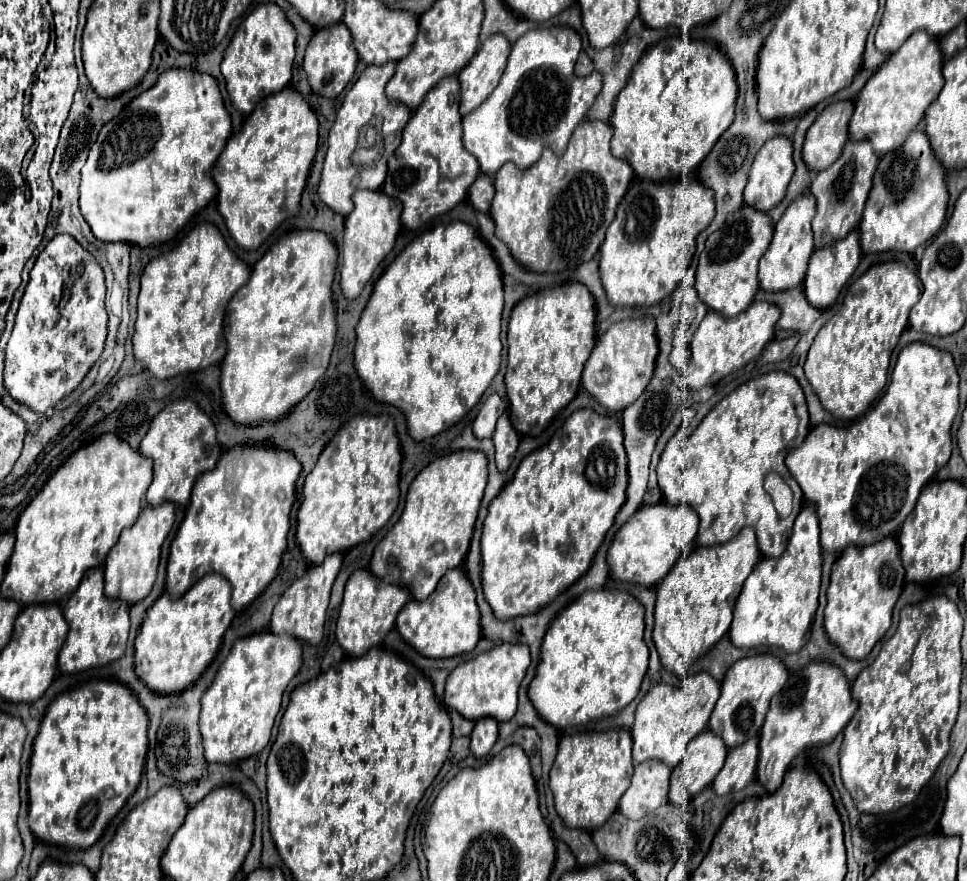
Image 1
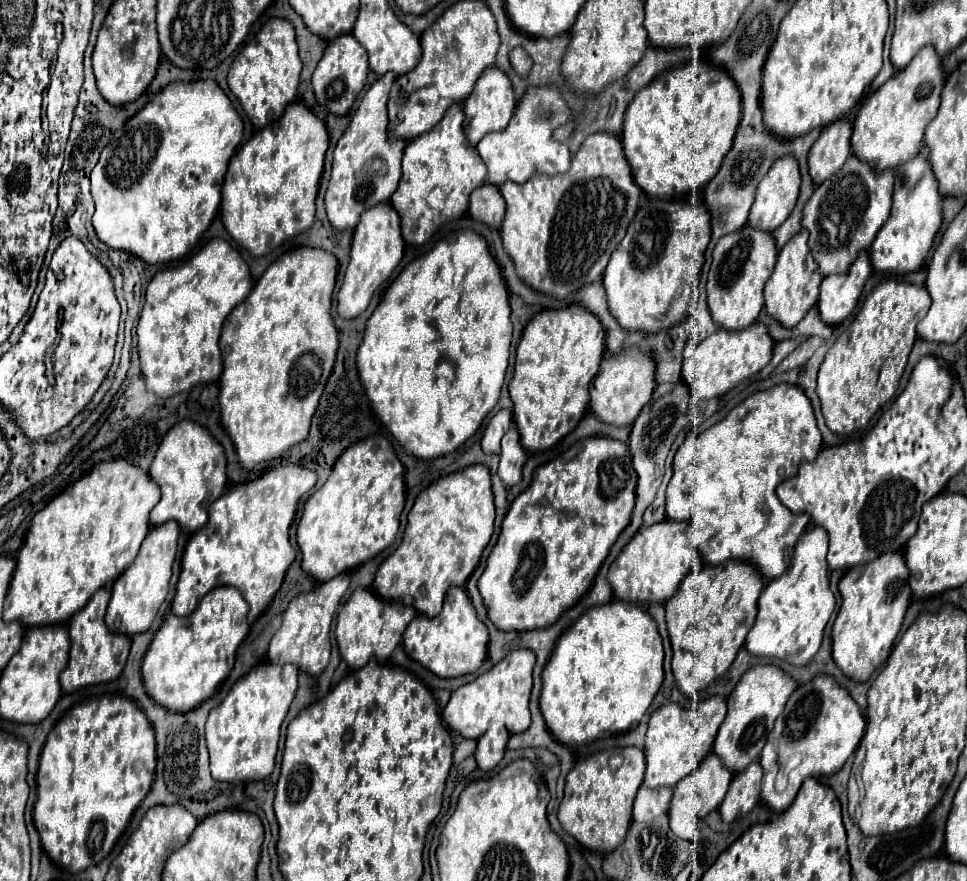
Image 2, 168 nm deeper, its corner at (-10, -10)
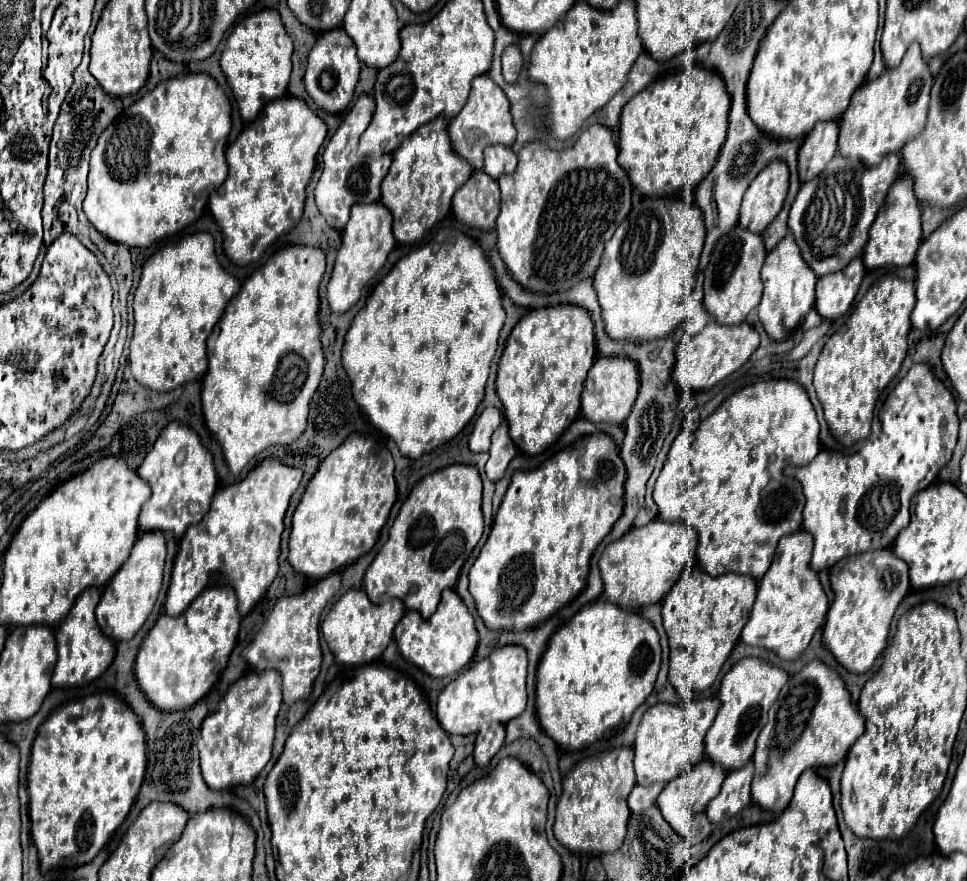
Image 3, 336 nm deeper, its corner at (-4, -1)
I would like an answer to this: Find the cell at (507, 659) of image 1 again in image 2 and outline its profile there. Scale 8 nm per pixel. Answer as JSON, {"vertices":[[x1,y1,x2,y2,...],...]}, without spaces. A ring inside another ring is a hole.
{"vertices":[[529,649,511,651,501,663,493,665,487,673,479,675,475,681,461,685,453,691,447,707,443,709,443,721,459,731,465,739,479,739,491,725,491,721,501,721,509,733,525,731,531,723,529,715,529,695,531,695,531,675,535,667,535,653]]}

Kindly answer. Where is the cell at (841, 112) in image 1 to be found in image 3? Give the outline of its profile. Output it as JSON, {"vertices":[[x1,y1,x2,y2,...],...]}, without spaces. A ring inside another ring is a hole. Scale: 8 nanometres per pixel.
{"vertices":[[817,122,817,126,805,136,797,156,801,182,809,182,825,170,829,160,837,154,837,136,837,122]]}

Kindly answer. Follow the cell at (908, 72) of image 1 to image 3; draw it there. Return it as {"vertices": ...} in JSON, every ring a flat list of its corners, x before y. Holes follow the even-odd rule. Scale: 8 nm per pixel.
{"vertices":[[913,42,897,68,887,68,879,78,853,92,851,104,839,122,839,154,857,158,865,166,877,166,881,156,899,152,903,144,915,138,925,126,931,84,933,78,927,62,923,60,917,42]]}

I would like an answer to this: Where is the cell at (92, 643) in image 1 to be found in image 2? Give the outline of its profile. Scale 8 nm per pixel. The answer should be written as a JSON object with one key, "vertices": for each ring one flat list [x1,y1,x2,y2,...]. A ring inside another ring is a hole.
{"vertices":[[109,587,99,589,83,607,83,611,77,611,69,623,69,635,71,635,71,653,67,669,61,673,61,689,65,693,73,693,81,687,113,681,119,677,119,673,125,667,131,639,121,633,113,633,105,625,105,611,109,603]]}

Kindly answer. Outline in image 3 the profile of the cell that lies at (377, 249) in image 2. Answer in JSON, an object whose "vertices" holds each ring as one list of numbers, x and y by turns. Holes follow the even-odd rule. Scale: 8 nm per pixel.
{"vertices":[[381,202,353,206,347,228,343,230,341,248,337,252,337,258,335,258,331,278,327,282,327,300,329,300,329,308,331,308,333,314,347,312,359,300,363,286,385,264,389,252,395,246,391,224,393,224,393,218,391,218,389,210,385,210,385,206]]}

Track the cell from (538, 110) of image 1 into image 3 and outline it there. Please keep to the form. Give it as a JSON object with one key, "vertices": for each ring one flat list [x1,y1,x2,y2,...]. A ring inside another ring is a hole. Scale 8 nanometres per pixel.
{"vertices":[[489,146,485,148,485,168,483,172,491,178,499,178,501,174,513,174,517,166,517,154,505,146]]}

